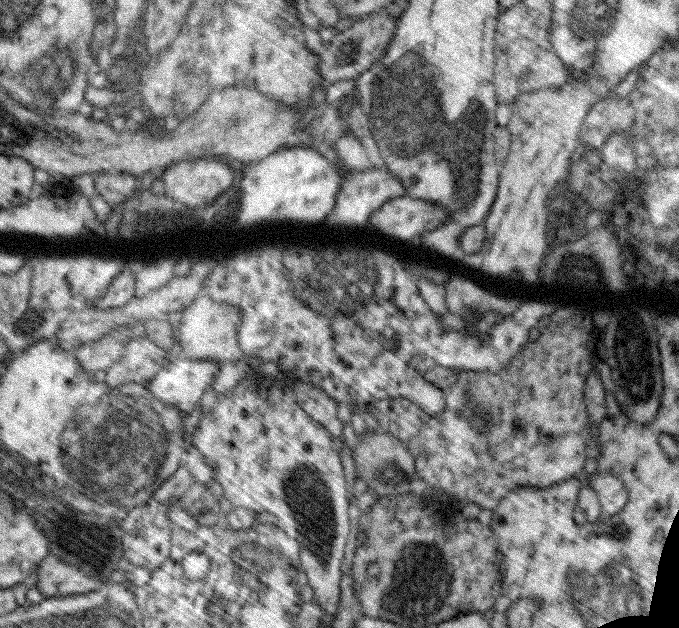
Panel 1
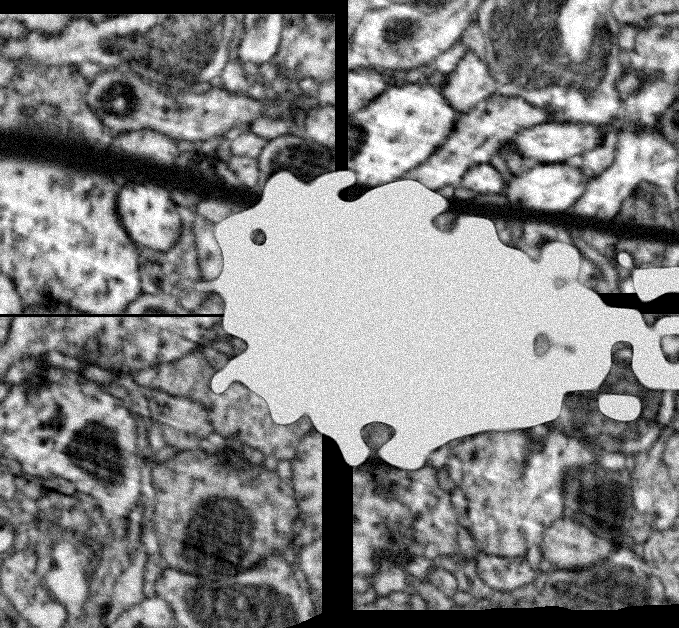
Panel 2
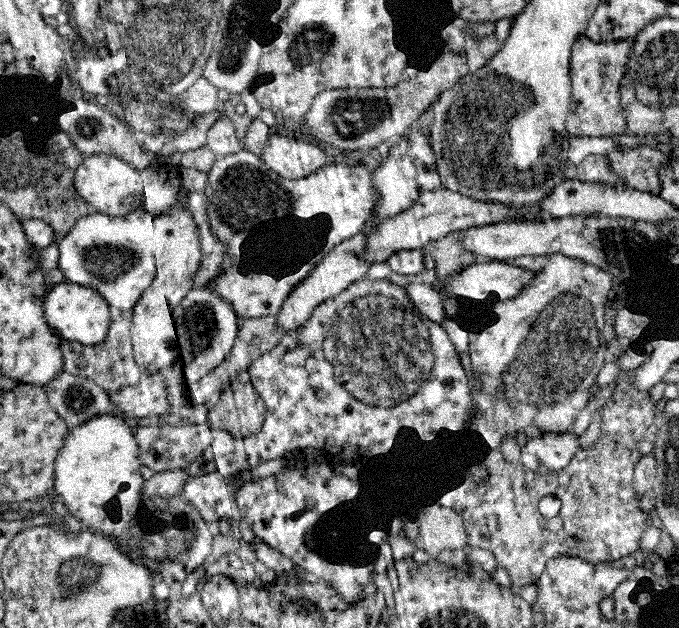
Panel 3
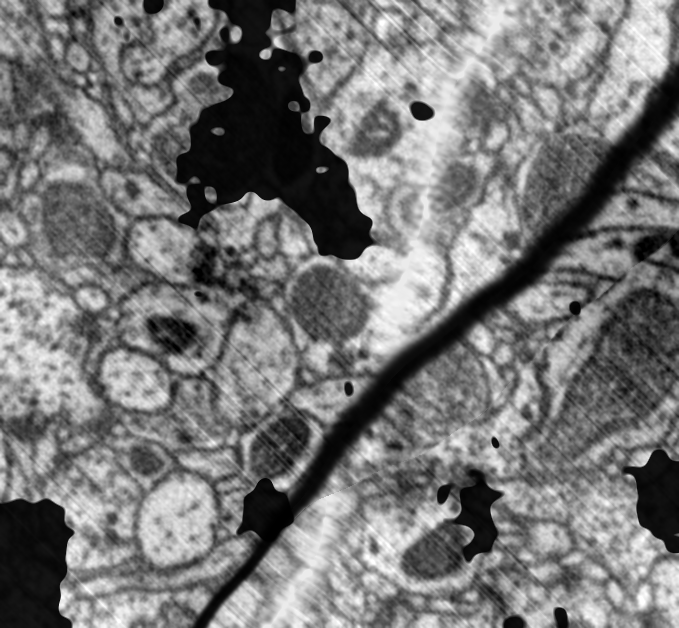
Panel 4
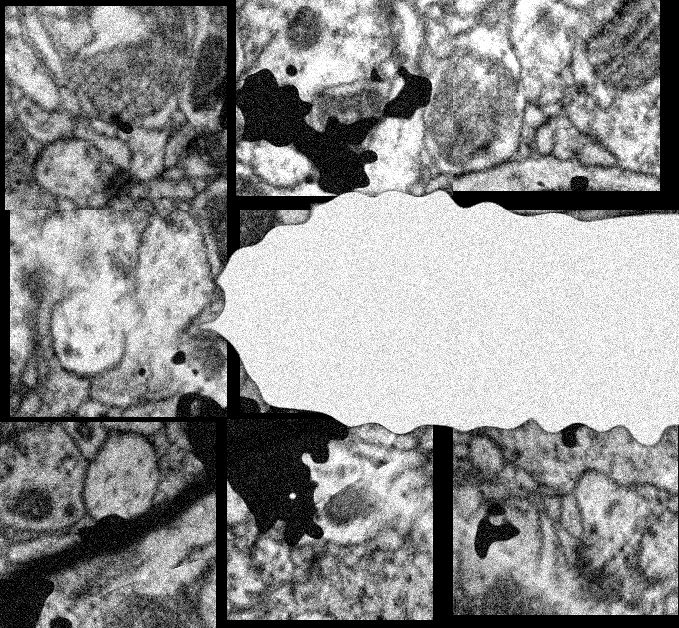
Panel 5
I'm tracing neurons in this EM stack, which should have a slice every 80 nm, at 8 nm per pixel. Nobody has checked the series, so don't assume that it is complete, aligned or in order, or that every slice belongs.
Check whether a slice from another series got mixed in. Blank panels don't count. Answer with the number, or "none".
none

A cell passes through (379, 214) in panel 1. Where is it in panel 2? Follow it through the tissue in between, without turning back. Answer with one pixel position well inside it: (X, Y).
(553, 142)

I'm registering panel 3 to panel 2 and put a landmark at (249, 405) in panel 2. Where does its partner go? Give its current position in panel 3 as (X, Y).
(497, 523)

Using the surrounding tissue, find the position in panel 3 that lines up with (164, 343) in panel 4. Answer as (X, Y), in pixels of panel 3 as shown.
(98, 275)

